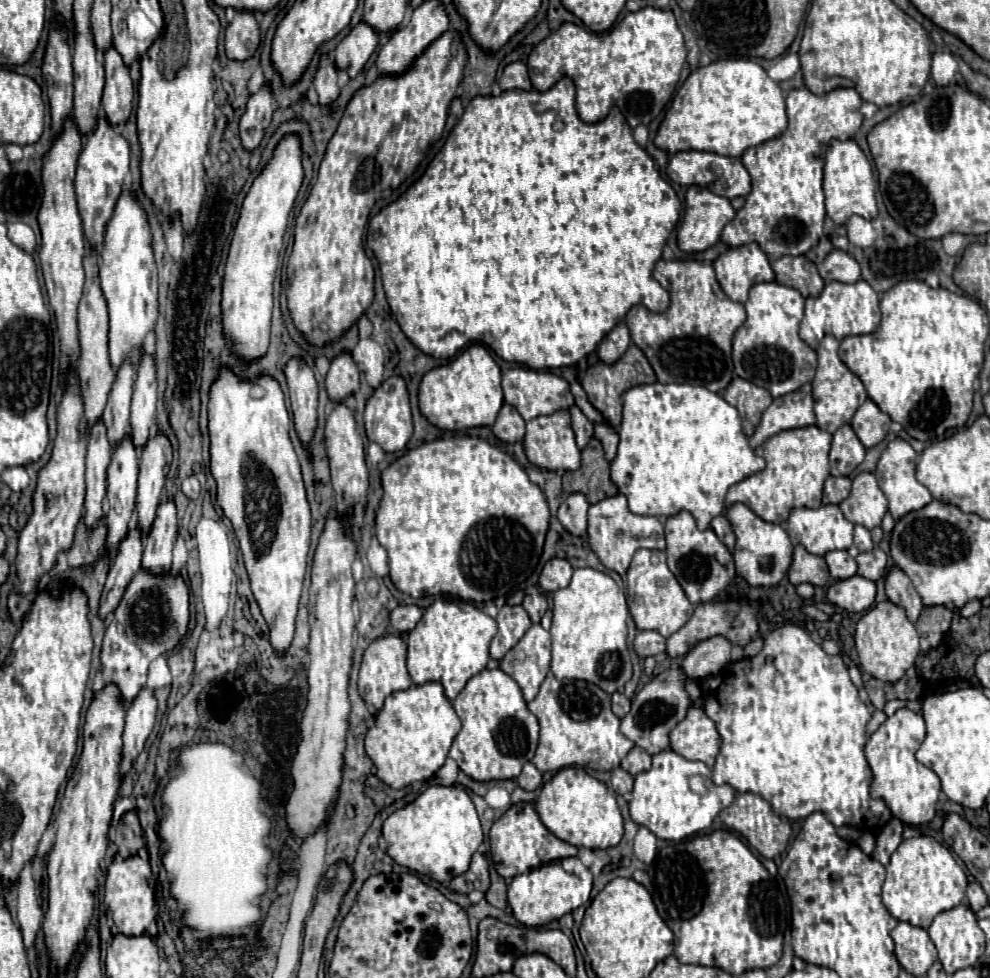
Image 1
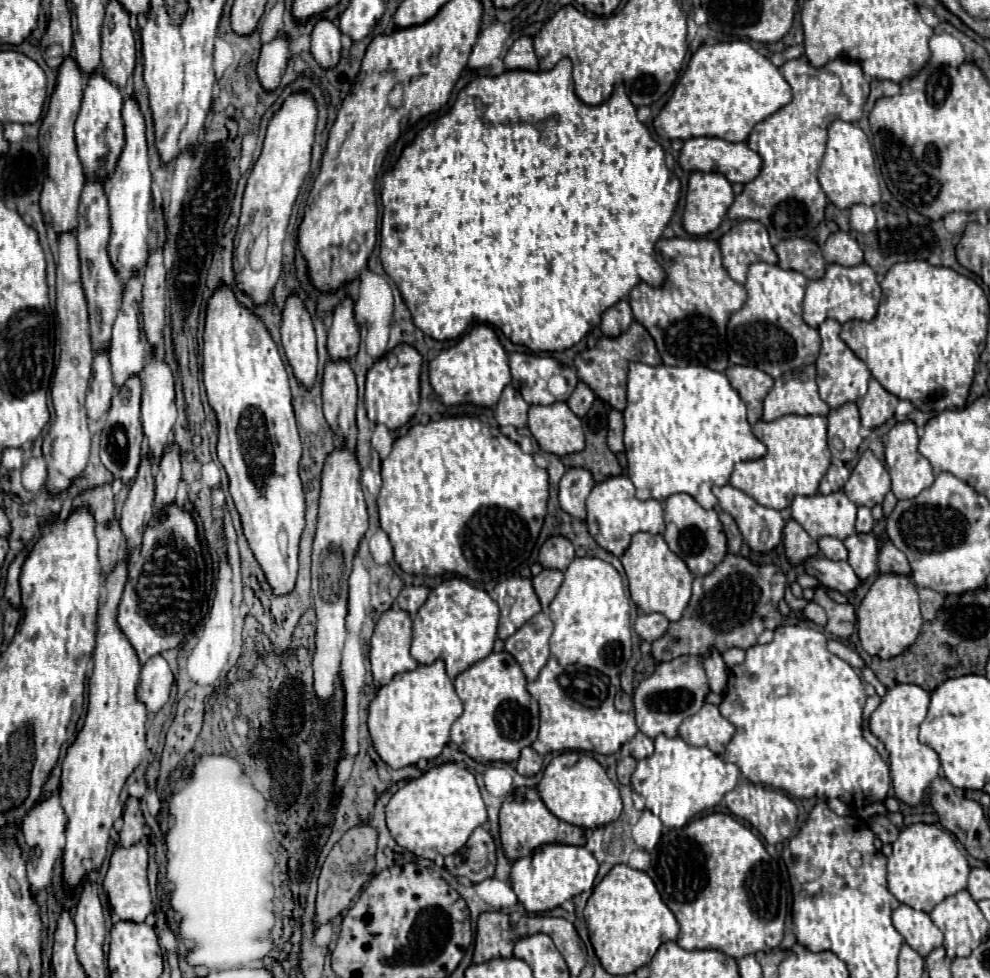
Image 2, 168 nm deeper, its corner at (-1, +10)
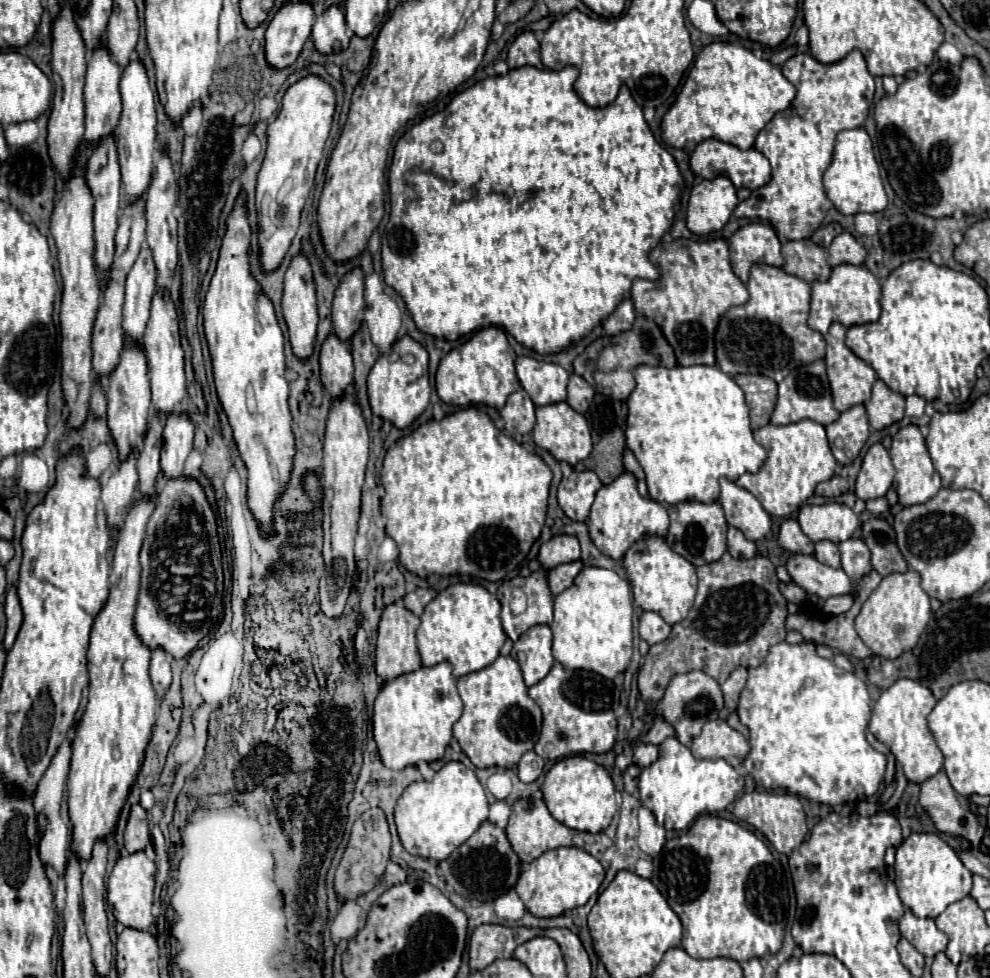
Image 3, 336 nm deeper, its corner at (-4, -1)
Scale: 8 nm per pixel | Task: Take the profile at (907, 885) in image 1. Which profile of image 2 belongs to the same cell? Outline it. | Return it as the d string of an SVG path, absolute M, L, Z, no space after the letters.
M915 823L899 831L893 843L893 853L889 855L889 889L905 905L929 913L945 897L951 897L967 887L969 863L965 855L957 849L951 833L937 825Z

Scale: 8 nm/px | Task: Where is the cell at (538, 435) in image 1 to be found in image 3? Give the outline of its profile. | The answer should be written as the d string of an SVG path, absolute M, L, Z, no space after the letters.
M566 402L536 408L536 426L532 430L532 436L536 446L548 450L556 460L568 462L570 466L574 466L580 460L586 460L592 452L592 438L590 438L586 418L574 412Z

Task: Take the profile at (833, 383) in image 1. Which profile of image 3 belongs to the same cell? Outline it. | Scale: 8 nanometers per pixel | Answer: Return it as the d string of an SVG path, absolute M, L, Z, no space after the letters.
M838 322L832 324L828 334L824 336L826 338L826 372L828 372L830 390L832 390L832 402L838 412L846 412L848 408L852 408L856 404L868 402L870 388L876 382L876 372L864 360L860 360L852 350L846 348L844 336L846 336L846 328Z

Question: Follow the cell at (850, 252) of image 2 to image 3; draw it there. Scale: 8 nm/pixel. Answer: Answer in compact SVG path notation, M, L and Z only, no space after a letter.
M842 232L836 236L828 248L828 264L830 266L840 266L840 264L852 264L852 266L862 266L866 258L866 250L862 244L848 232Z

